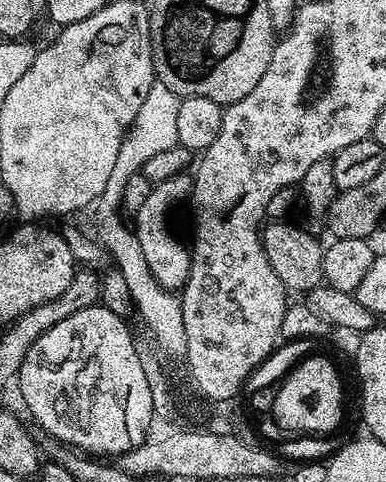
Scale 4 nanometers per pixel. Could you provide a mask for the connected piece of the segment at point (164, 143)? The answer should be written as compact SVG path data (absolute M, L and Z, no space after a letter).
M154 81L147 99L136 113L131 128L125 134L120 145L118 159L111 168L110 179L103 192L93 201L92 237L100 244L102 251L113 257L112 265L123 272L123 280L127 280L127 289L131 291L136 317L141 317L143 325L149 329L153 342L165 354L184 355L187 344L187 332L183 332L183 308L180 297L174 291L163 288L159 280L147 268L147 259L143 256L143 248L139 248L139 240L132 229L129 230L121 218L125 188L131 176L140 173L147 162L156 153L177 145L176 115L179 113L180 97L171 92L162 82Z

